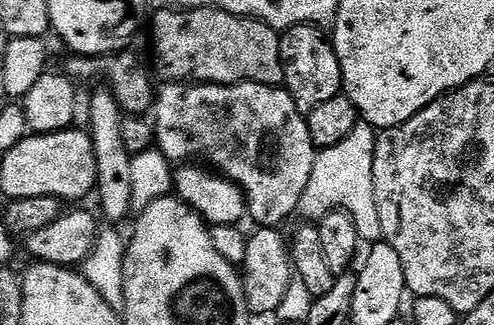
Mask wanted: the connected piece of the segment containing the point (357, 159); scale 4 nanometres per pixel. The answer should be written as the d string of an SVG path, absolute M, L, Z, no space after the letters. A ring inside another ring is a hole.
M358 125L349 135L324 149L318 150L317 160L311 169L311 181L307 181L307 189L303 189L299 215L305 221L320 221L329 211L342 209L355 213L360 234L377 241L382 238L379 209L375 201L375 181L373 166L375 165L375 145L377 135L374 128Z

